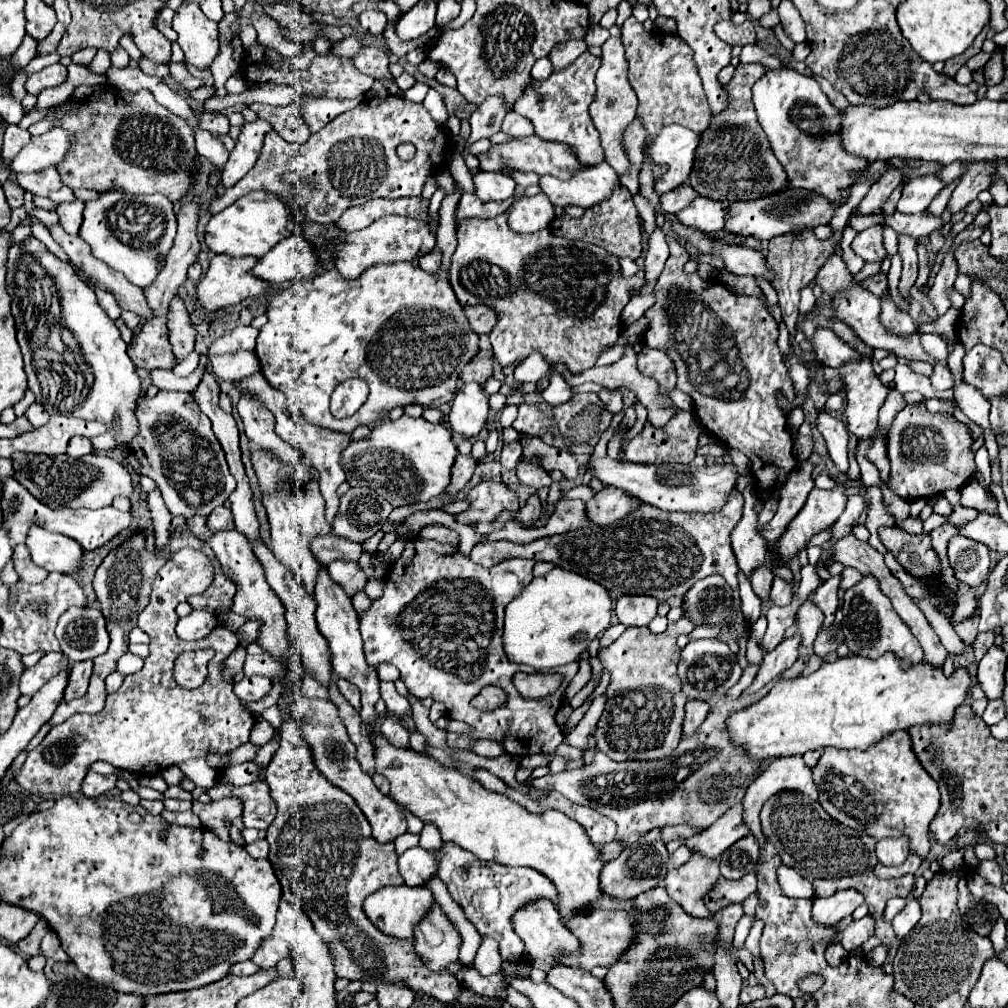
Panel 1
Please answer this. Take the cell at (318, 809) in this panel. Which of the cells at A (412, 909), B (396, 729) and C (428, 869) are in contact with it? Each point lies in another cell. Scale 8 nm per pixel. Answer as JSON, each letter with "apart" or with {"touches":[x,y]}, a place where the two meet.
{"A":{"touches":[370,919]},"B":"apart","C":{"touches":[398,870]}}

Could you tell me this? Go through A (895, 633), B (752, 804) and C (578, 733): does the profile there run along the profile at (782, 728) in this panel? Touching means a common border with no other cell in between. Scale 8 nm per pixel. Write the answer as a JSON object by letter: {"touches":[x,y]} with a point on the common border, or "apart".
{"A":{"touches":[885,653]},"B":{"touches":[786,755]},"C":"apart"}

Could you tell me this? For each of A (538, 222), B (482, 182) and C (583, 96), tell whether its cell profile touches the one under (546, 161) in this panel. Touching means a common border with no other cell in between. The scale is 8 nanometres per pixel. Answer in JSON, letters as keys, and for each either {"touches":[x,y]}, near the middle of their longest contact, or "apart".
{"A":"apart","B":{"touches":[490,171]},"C":{"touches":[564,144]}}

